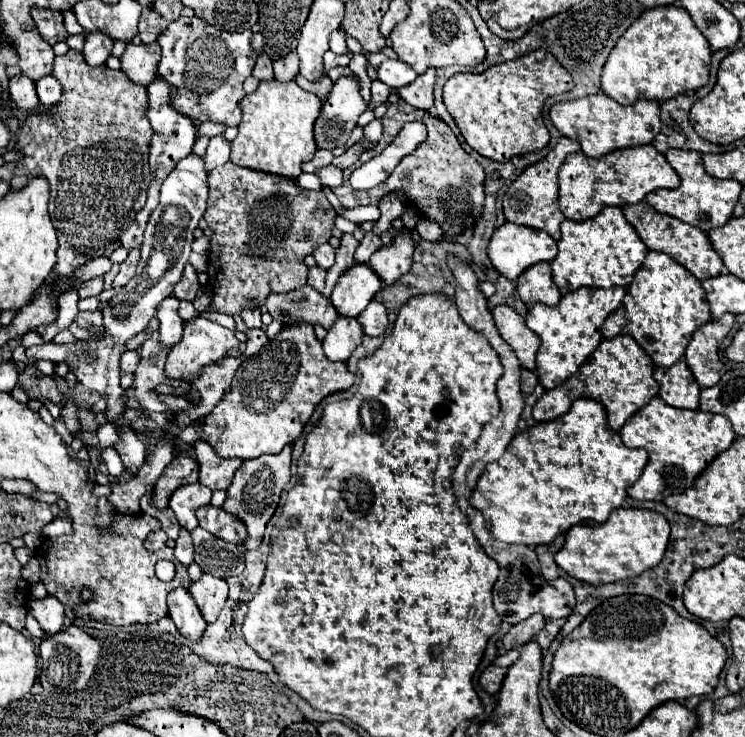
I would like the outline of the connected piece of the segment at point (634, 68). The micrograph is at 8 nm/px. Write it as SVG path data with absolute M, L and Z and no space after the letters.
M661 6L645 10L631 28L617 40L601 74L601 90L619 104L637 102L639 94L647 100L667 100L677 94L699 90L707 84L711 50L691 16L681 6Z

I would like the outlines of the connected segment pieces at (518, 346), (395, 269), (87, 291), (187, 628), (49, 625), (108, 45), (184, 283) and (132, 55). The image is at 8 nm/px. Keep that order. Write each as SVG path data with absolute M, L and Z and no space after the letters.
M495 306L491 310L495 326L503 340L515 350L521 366L535 370L535 354L539 350L539 336L535 336L527 326L525 320L509 306Z
M397 234L391 246L383 246L369 260L369 268L383 280L383 284L395 284L403 274L411 270L413 238L407 234Z
M91 278L91 280L87 280L87 282L81 284L81 288L79 288L79 298L97 296L99 292L103 292L103 280L101 280L101 278Z
M177 588L175 592L171 592L167 596L167 604L169 604L169 616L175 622L179 634L185 636L187 640L197 642L203 636L207 622L197 610L197 604L193 602L193 596L189 596L187 588Z
M47 596L43 600L31 600L29 612L35 616L35 620L41 624L41 628L47 628L47 634L57 634L63 624L63 604L55 596Z
M91 32L85 36L85 46L83 46L83 58L89 66L103 66L111 54L113 40L105 36L103 32Z
M187 264L185 270L183 270L183 276L181 276L181 280L179 280L179 284L175 284L173 294L175 294L179 300L189 300L189 302L193 302L197 290L199 290L197 270L195 270L191 264Z
M127 44L121 56L121 70L139 86L151 84L157 78L159 44Z

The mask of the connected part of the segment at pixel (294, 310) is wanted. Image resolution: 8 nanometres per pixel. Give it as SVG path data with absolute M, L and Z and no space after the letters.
M309 284L285 294L271 294L265 306L269 314L275 320L281 320L283 324L307 322L307 324L321 324L325 330L329 330L339 316L333 304L325 300L321 292L309 288Z

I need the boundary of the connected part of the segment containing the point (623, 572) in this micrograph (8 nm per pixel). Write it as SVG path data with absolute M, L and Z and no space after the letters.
M617 508L611 512L609 520L603 524L577 524L567 532L567 540L563 548L555 554L555 562L573 578L583 580L587 584L607 584L607 582L617 582L625 578L635 578L641 572L653 568L655 564L661 562L665 548L669 542L669 522L665 520L663 514L647 508Z

